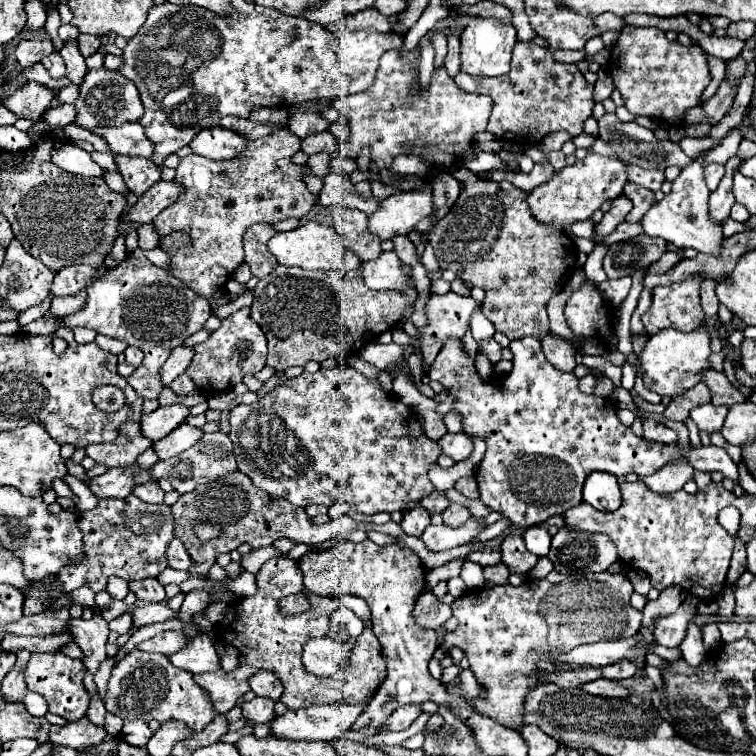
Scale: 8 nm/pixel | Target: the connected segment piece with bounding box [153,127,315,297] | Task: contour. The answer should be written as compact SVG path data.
M281 127L263 139L251 141L237 157L241 163L237 159L211 161L195 153L181 159L175 181L183 183L187 191L153 221L161 237L177 229L191 235L193 249L167 251L177 279L201 297L209 297L215 289L223 289L225 281L245 261L243 237L251 225L279 223L291 217L303 219L311 211L315 195L307 191L301 179L309 167L291 163L291 155L297 151L301 151L301 139Z

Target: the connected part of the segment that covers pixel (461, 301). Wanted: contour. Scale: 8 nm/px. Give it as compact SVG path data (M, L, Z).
M453 291L445 295L431 295L427 301L427 317L429 325L421 329L421 347L423 347L423 363L431 367L437 353L449 339L463 339L469 331L469 321L475 309L481 303L473 297L457 295Z

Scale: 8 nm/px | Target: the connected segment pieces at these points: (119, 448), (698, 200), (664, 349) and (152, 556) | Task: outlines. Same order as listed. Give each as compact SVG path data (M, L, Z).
M139 423L123 425L123 433L119 433L119 439L113 443L99 443L99 445L89 445L85 451L95 463L103 463L107 467L117 467L117 465L131 465L147 447L153 445L153 441L147 441L139 433Z
M693 159L693 163L687 169L683 169L679 177L673 181L671 191L641 217L639 223L643 227L643 233L651 237L661 237L681 249L693 247L701 253L719 253L723 233L721 233L721 225L711 225L711 219L707 217L707 197L709 197L709 189L703 181L701 161Z
M707 325L697 327L695 331L683 333L675 329L663 329L649 337L645 349L641 351L641 365L645 369L645 387L649 391L673 397L671 393L681 393L683 389L695 385L701 381L701 375L711 369L709 357L711 357L711 335L707 331Z
M129 495L125 499L101 499L93 511L83 513L79 517L79 527L83 527L83 533L85 533L83 547L87 553L87 561L83 565L71 565L71 569L63 569L63 573L59 573L59 579L63 581L63 593L69 593L83 585L99 593L105 589L109 575L117 575L127 581L147 579L147 577L157 577L167 567L165 553L167 553L171 539L175 537L175 519L171 513L171 505L167 503L149 505L149 503L139 501L135 495Z

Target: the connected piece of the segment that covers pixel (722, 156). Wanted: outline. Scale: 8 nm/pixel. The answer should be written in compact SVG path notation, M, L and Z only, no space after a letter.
M727 133L727 137L721 141L719 147L709 149L709 153L701 155L703 167L709 165L709 163L721 163L721 165L725 165L725 161L729 161L735 155L735 149L739 147L739 143L741 143L739 133Z

